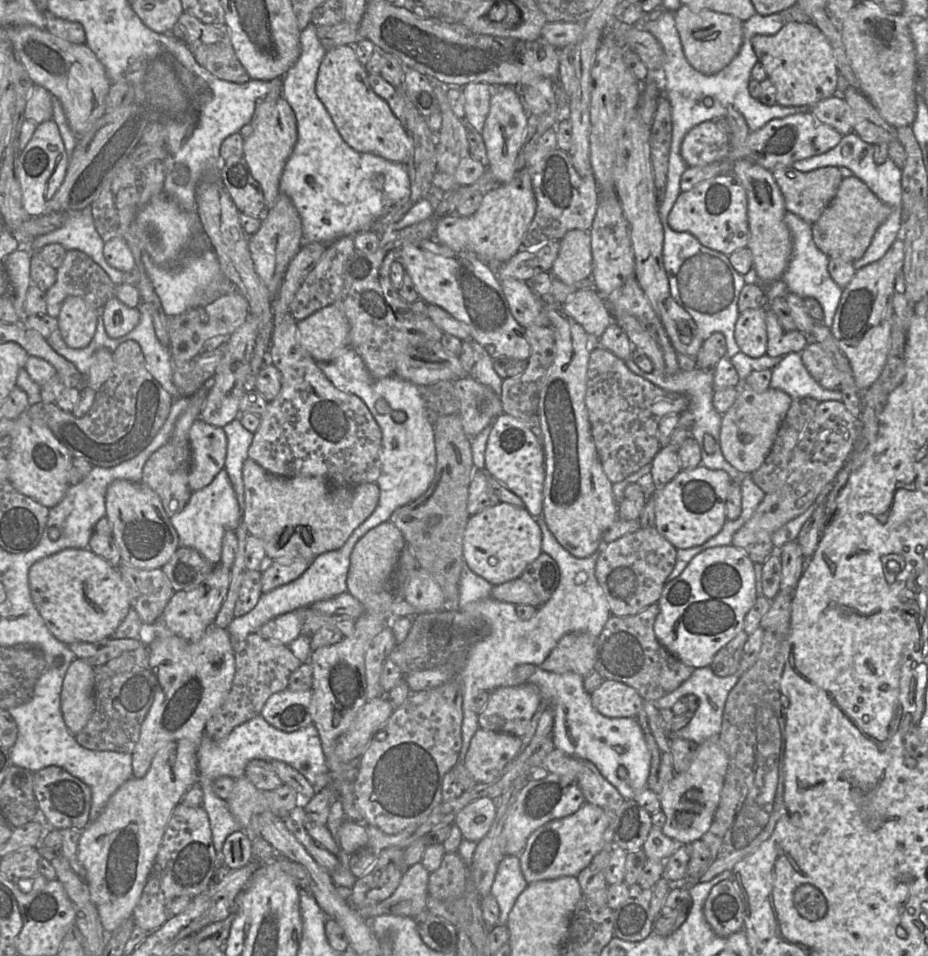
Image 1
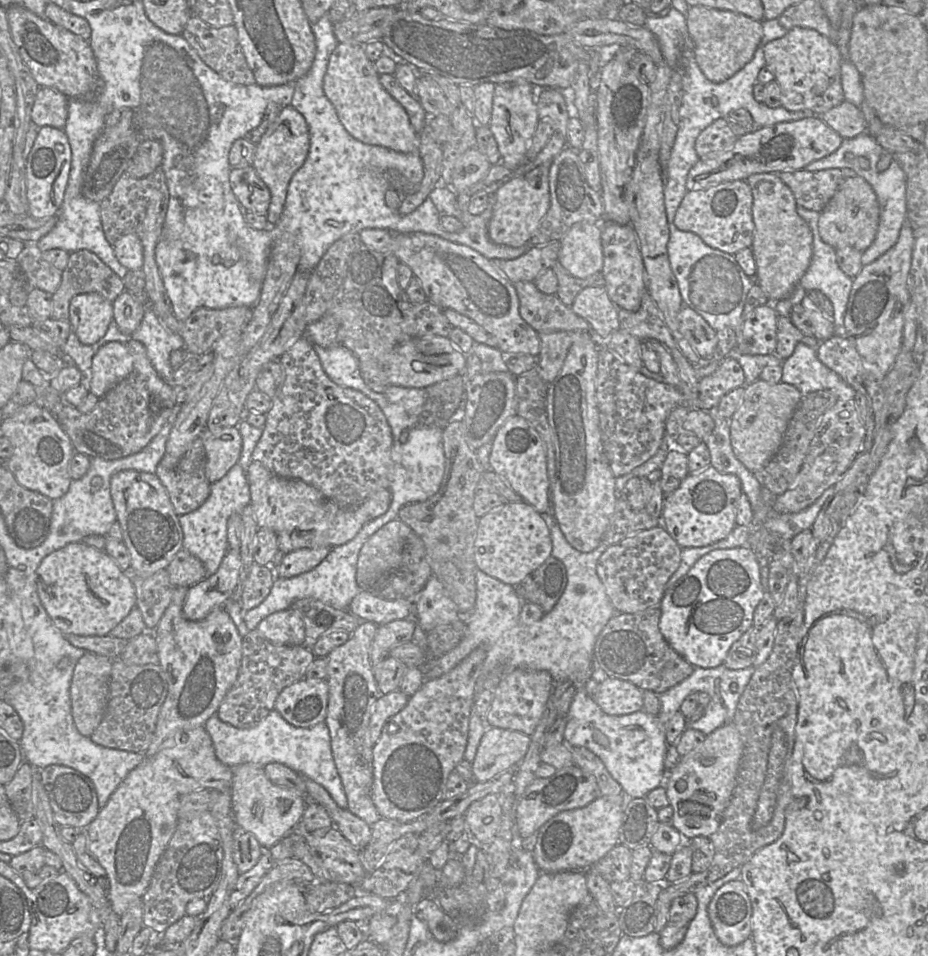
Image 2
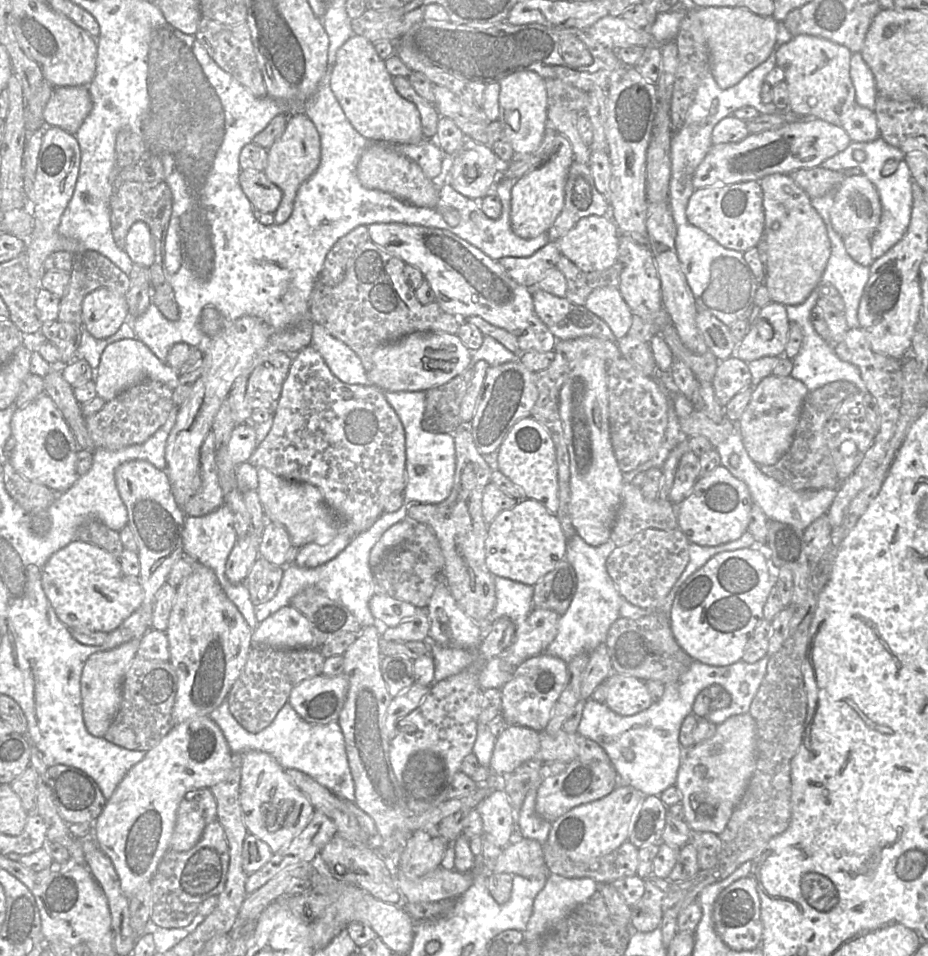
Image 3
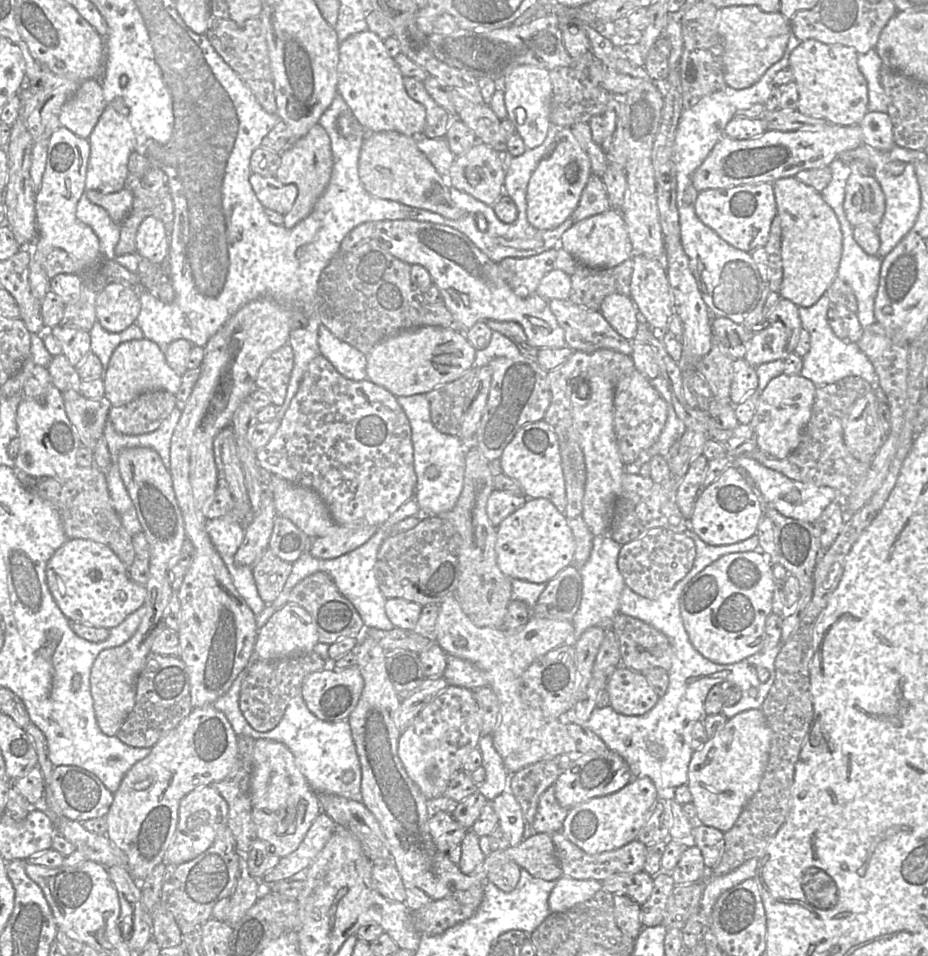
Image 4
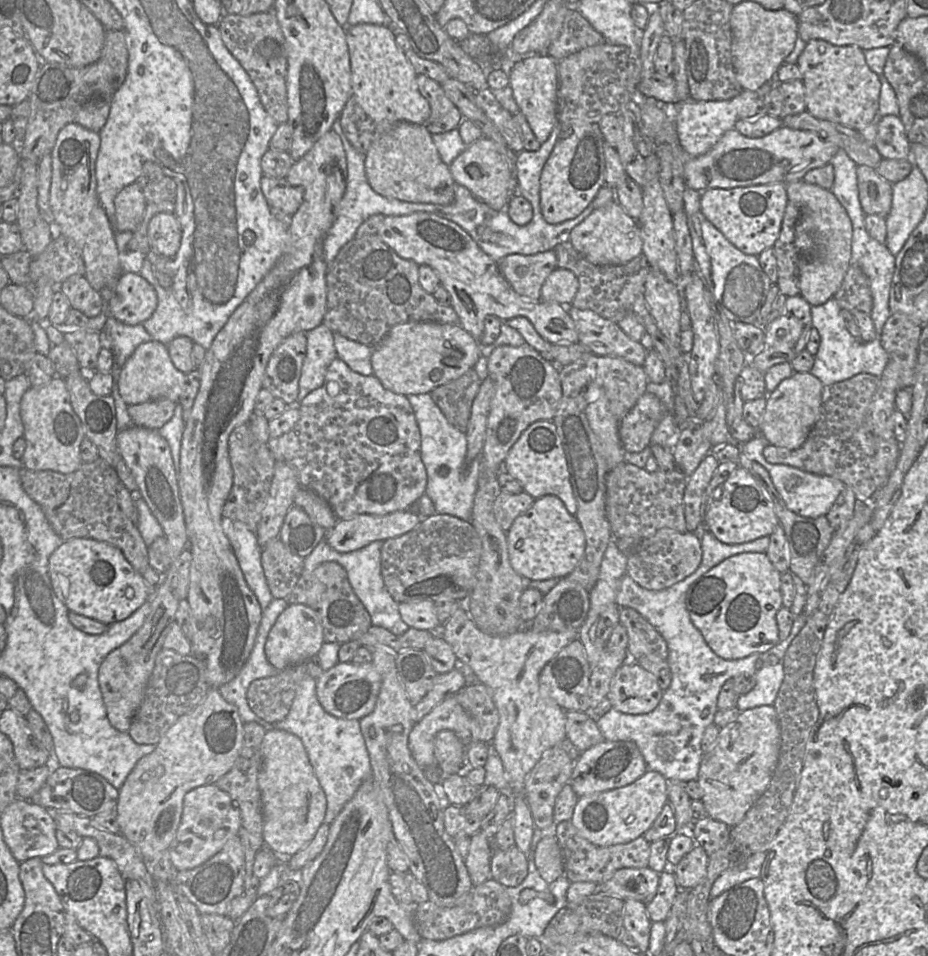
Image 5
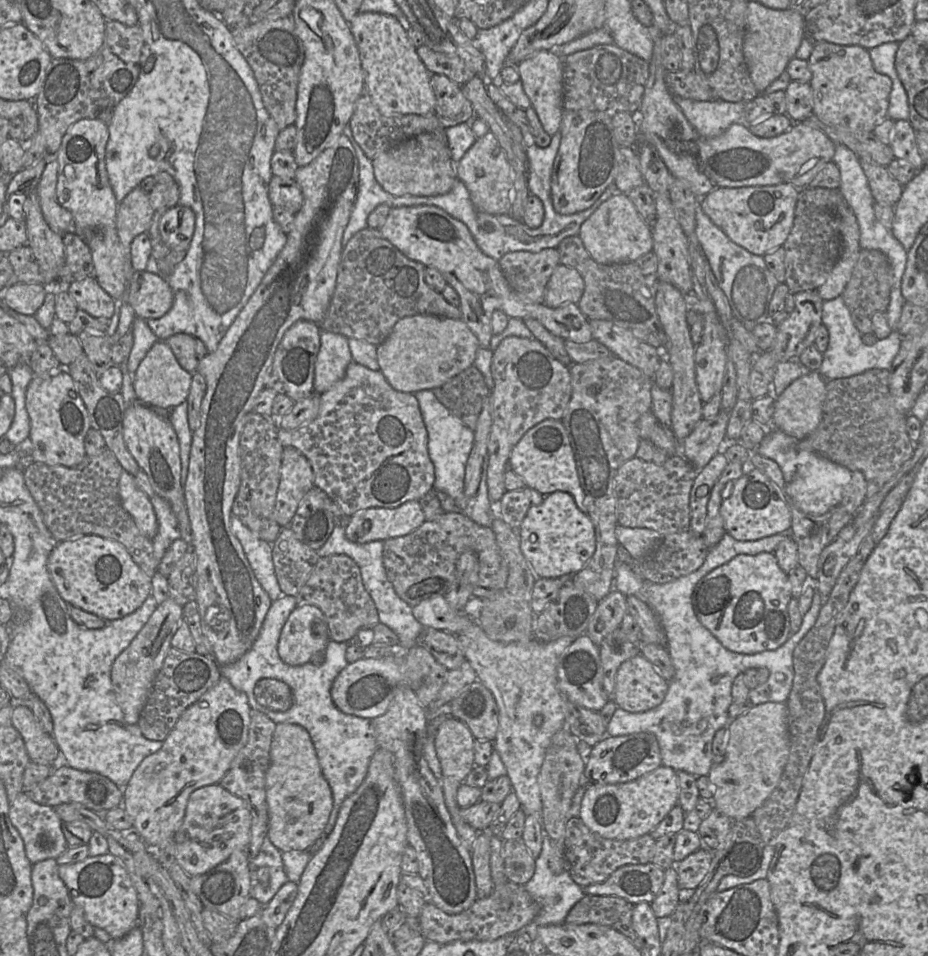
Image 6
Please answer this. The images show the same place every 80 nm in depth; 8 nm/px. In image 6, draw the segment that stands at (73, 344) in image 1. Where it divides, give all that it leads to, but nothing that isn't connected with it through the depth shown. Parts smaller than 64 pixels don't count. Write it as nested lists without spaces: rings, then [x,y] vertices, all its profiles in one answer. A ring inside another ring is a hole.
[[[135,270],[124,298],[136,318],[147,320],[165,315],[173,305],[174,294],[166,278],[146,270]]]

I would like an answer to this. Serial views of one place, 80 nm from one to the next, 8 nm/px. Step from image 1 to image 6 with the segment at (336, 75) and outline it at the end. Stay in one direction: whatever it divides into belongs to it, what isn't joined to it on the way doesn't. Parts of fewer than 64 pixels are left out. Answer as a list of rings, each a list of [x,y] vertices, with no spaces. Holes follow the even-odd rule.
[[[359,12],[350,22],[350,29],[359,51],[365,89],[378,110],[385,116],[433,113],[436,97],[430,84],[432,74],[421,61],[417,47],[409,39],[408,31],[399,19],[378,12]]]

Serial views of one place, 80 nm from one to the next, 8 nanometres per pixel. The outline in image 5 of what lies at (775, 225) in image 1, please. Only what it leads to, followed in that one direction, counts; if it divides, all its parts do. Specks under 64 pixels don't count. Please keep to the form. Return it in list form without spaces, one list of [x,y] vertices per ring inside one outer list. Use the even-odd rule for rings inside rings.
[[[796,181],[785,185],[788,203],[794,204],[800,211],[796,221],[796,235],[800,238],[797,246],[800,249],[812,250],[814,259],[809,263],[803,263],[799,277],[799,288],[801,295],[811,306],[824,304],[834,297],[839,290],[843,279],[851,266],[853,227],[845,208],[830,191],[817,185],[807,184],[804,181]]]

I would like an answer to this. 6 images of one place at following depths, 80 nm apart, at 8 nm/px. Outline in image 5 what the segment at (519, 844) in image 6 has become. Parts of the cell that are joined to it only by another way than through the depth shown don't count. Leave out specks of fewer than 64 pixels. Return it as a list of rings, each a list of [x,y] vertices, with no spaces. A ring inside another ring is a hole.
[[[515,845],[505,850],[496,849],[493,851],[490,862],[491,879],[506,887],[515,887],[519,885],[527,875],[528,860],[529,856]]]

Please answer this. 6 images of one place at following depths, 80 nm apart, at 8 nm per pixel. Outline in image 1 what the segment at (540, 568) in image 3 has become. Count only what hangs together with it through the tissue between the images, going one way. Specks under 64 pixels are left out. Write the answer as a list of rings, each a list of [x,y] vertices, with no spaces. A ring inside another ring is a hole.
[[[499,503],[469,518],[463,538],[465,566],[493,586],[521,578],[526,567],[534,562],[541,553],[543,553],[541,528],[525,507]]]

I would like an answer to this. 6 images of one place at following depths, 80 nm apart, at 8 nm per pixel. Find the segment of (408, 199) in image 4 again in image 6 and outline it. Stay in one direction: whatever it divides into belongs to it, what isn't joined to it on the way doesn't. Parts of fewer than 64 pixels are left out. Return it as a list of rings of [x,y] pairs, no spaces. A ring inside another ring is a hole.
[[[422,133],[378,154],[373,160],[374,176],[393,196],[436,196],[450,191],[456,181],[455,164],[447,144],[431,133]]]

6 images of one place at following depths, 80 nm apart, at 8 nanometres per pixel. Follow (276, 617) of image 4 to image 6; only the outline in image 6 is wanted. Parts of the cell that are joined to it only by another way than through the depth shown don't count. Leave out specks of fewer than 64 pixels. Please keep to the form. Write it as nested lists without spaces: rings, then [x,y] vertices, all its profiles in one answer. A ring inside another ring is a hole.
[[[298,605],[282,628],[277,651],[291,666],[308,663],[330,641],[322,611],[313,605]]]

